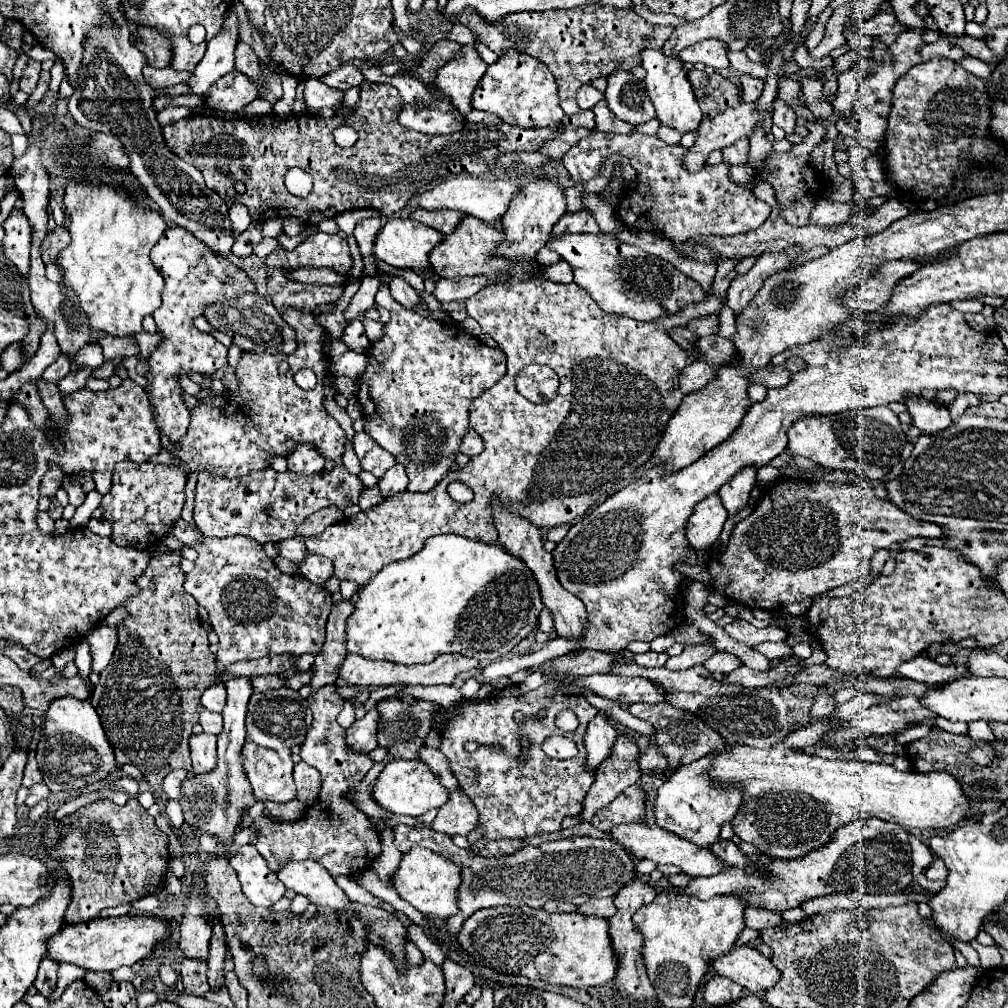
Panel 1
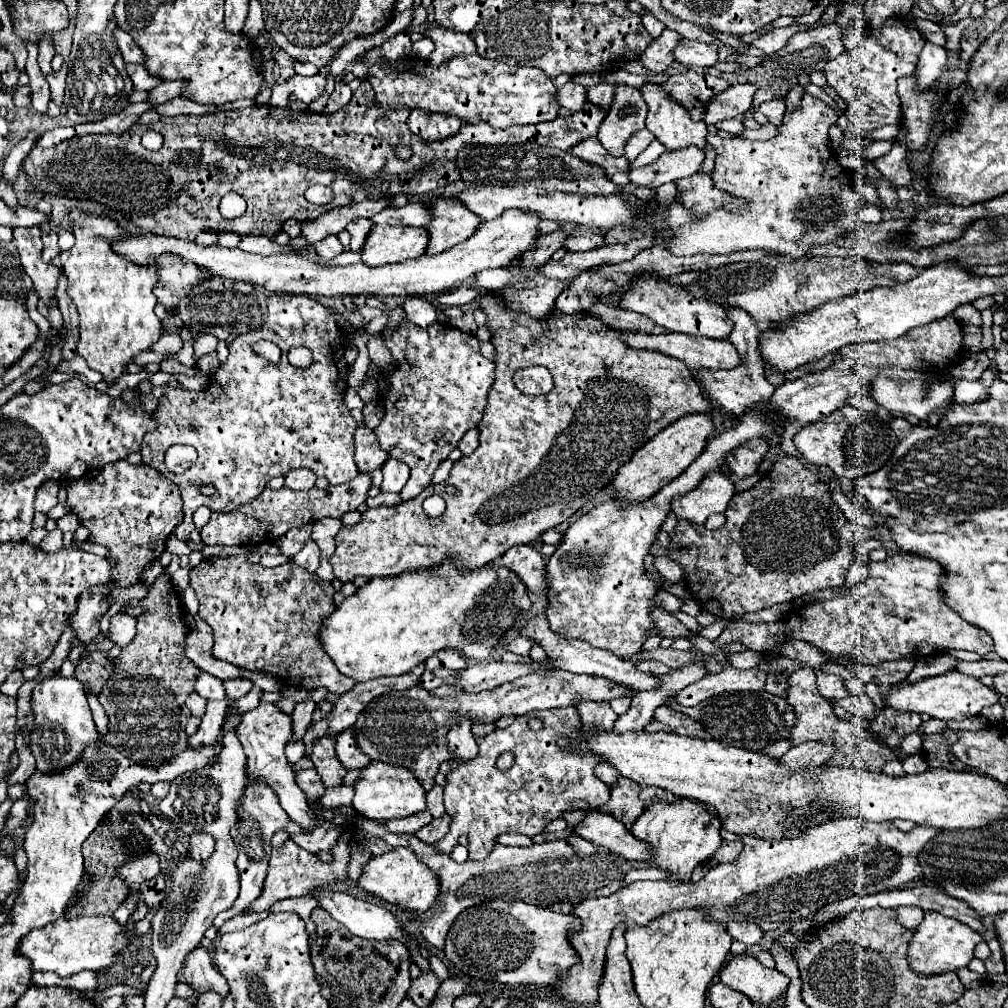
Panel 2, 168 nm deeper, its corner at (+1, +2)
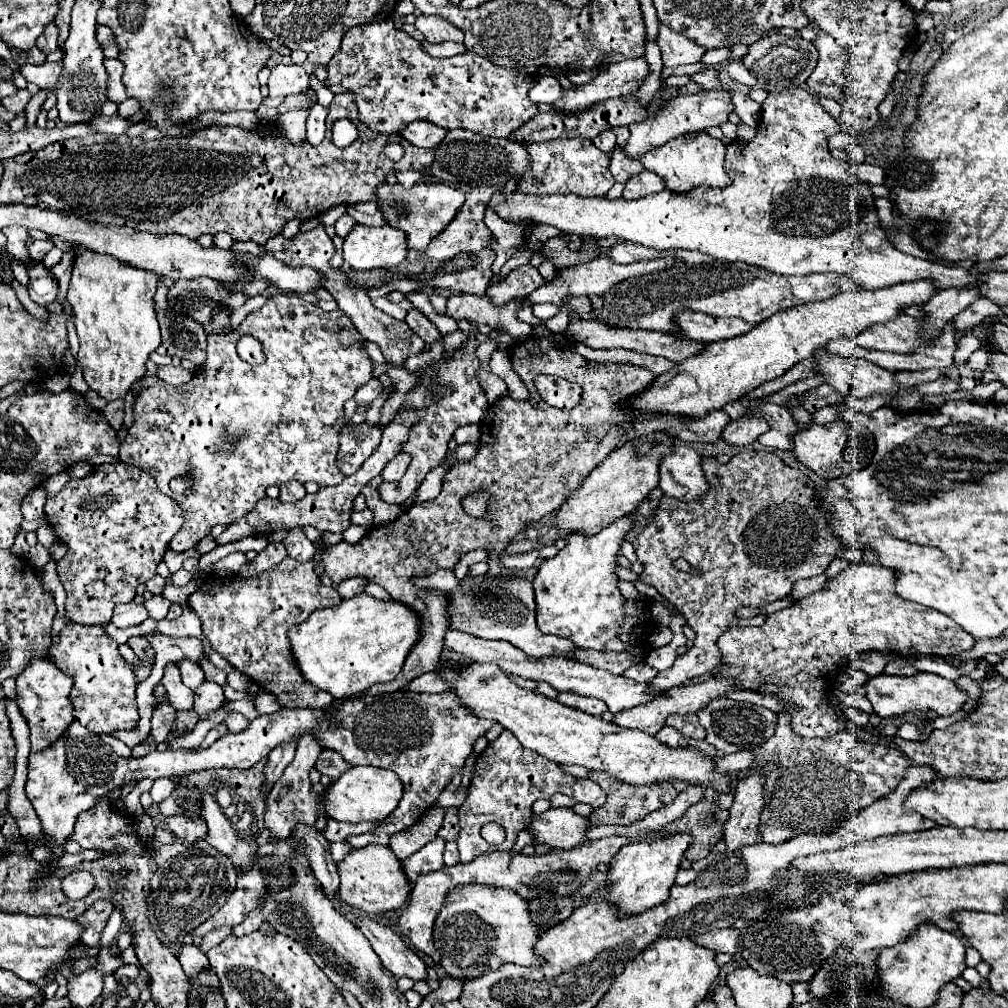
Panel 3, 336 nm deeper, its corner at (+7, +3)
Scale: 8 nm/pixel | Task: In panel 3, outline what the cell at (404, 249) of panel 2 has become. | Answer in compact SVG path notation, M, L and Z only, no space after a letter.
M355 225L343 243L343 259L355 271L399 265L407 257L407 237L389 225Z

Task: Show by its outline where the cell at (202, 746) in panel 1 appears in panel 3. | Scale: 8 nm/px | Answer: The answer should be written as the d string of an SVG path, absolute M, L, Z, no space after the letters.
M205 681L205 685L199 685L195 689L195 711L197 715L203 719L207 717L211 711L219 709L225 701L225 695L223 695L223 687L217 685L215 681Z

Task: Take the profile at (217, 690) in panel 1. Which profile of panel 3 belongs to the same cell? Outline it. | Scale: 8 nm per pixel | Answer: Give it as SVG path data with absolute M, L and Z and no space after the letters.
M181 661L177 663L179 669L181 669L181 677L183 677L183 683L189 687L189 689L197 689L203 681L205 681L205 673L201 671L201 667L193 661Z

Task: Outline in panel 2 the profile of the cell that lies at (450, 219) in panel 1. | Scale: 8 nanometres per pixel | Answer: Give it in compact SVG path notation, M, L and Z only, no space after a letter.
M409 202L403 208L385 208L371 216L373 224L405 224L405 226L427 226L431 220L431 206L427 202Z

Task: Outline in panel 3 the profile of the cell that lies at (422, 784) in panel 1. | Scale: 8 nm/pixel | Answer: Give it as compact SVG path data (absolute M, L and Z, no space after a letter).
M351 767L345 775L341 775L323 795L325 813L329 819L361 823L361 821L383 821L387 815L395 811L401 801L401 781L389 769L377 767Z

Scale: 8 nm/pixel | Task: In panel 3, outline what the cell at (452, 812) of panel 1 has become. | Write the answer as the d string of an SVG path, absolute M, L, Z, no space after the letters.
M431 807L413 827L403 829L401 833L395 833L389 839L389 849L397 855L399 861L405 857L411 857L415 851L425 847L429 841L437 837L437 831L443 823L445 809L443 807Z

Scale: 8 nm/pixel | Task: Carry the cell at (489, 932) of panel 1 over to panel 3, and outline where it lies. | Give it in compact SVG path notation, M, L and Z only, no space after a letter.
M465 883L453 887L445 897L445 905L439 909L435 925L433 925L433 941L441 955L441 967L451 977L473 979L487 969L497 969L503 963L515 965L537 965L537 957L533 953L533 945L537 941L539 927L529 921L527 901L509 889L493 889L479 883Z

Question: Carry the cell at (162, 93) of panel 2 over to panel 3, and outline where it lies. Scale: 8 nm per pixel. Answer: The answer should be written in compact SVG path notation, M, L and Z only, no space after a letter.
M125 99L125 101L119 103L119 107L117 107L117 115L123 117L123 119L129 119L129 117L135 115L137 111L139 111L137 99Z

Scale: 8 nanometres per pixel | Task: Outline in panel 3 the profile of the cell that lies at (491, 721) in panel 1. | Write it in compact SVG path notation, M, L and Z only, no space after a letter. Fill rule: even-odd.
M503 731L501 737L489 743L483 755L479 755L473 767L469 795L459 809L459 835L455 843L459 845L461 863L469 863L489 851L509 851L517 839L517 833L525 829L525 825L531 821L531 805L537 799L549 799L555 793L563 793L577 803L587 803L593 809L605 805L605 791L595 781L577 779L563 773L557 763L545 761L545 757L521 747L513 733ZM489 821L495 821L505 829L507 837L501 845L489 845L481 837L481 827Z

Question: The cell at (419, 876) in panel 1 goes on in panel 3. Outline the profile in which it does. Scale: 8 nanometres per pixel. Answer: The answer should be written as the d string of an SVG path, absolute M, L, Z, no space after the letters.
M369 845L363 849L351 849L351 853L337 863L337 873L341 877L339 897L361 911L385 913L403 907L409 901L411 885L405 879L403 867L389 847Z

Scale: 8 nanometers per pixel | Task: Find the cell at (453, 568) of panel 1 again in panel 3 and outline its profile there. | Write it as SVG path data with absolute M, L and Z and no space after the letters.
M361 593L355 595L353 599L341 601L341 605L337 607L319 609L311 613L307 621L291 627L287 637L291 643L293 661L299 667L305 681L309 681L321 691L331 693L335 699L347 699L361 695L371 685L393 681L399 675L409 649L419 639L419 617L399 601L393 599L381 601L367 593Z

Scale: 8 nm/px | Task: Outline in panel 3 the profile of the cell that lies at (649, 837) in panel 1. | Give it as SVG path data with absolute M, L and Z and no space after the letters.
M563 807L563 809L549 809L541 815L533 815L533 821L529 821L525 829L533 835L535 843L543 843L553 849L573 849L575 845L585 841L585 831L589 829L589 825L585 817L579 817L571 809Z

